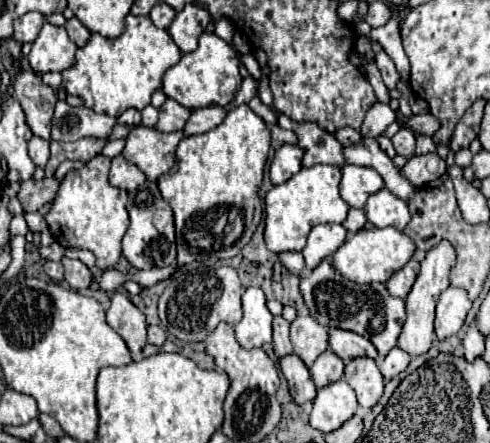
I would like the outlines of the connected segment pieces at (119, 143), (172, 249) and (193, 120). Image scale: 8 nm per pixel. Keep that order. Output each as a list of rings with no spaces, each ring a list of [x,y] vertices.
[[[110,140],[104,148],[102,148],[102,154],[108,156],[108,158],[116,158],[122,150],[124,150],[124,140]]]
[[[144,182],[138,190],[128,192],[126,210],[130,214],[130,226],[122,240],[122,254],[126,260],[138,268],[162,268],[176,262],[176,240],[174,240],[174,214],[170,204],[162,198],[156,182]]]
[[[210,106],[206,110],[194,110],[184,126],[184,136],[192,136],[192,134],[204,134],[212,128],[216,128],[228,110],[220,108],[220,106]]]

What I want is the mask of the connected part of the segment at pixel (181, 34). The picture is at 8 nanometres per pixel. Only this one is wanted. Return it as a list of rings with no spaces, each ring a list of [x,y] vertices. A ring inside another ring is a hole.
[[[190,4],[176,14],[168,32],[176,42],[176,46],[180,48],[180,52],[186,54],[198,46],[198,38],[208,28],[208,24],[210,24],[210,14],[206,14],[206,10],[202,10],[200,6]]]

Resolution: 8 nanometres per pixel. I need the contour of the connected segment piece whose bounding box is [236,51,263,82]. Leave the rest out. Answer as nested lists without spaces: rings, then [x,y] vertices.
[[[237,53],[237,56],[241,62],[241,64],[244,65],[244,67],[248,70],[249,73],[251,73],[252,78],[254,78],[257,82],[260,81],[260,78],[262,78],[262,71],[259,63],[257,62],[255,56],[253,53],[247,53],[245,55],[240,55],[240,53]]]

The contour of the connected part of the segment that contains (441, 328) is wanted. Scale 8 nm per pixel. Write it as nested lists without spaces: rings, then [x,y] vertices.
[[[450,286],[448,290],[444,290],[436,306],[436,338],[444,340],[456,334],[462,328],[470,308],[472,300],[468,298],[468,292],[464,288]]]

